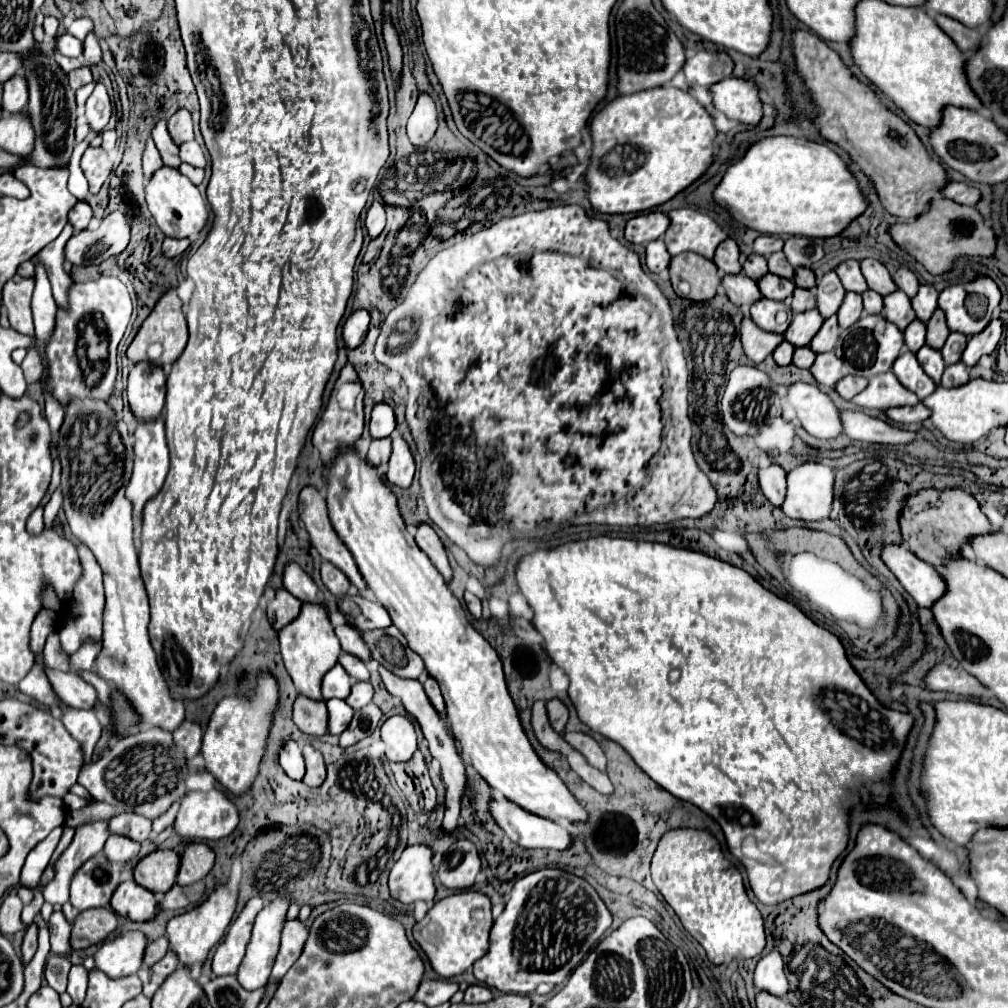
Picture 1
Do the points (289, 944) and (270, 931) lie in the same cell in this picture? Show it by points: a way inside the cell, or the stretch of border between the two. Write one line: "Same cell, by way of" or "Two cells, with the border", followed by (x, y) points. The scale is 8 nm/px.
Two cells, with the border (264, 988), (268, 984), (270, 973), (272, 967), (274, 966), (274, 961), (276, 960), (280, 948), (281, 932), (283, 931), (284, 923), (287, 920)

